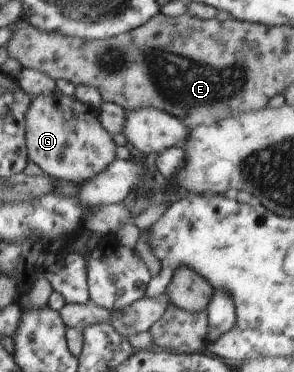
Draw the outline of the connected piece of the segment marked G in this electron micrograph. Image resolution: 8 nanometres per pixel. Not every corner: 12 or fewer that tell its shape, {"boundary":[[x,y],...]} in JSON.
{"boundary":[[23,68],[27,158],[78,184],[116,159],[99,109]]}

